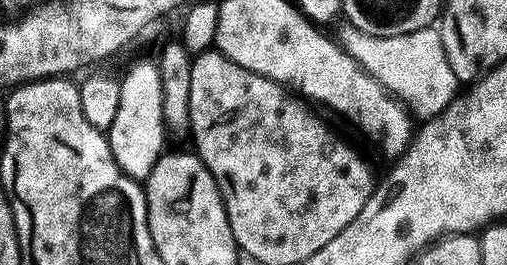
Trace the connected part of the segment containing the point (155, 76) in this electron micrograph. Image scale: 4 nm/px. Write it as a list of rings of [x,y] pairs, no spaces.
[[[152,64],[140,65],[137,69],[130,70],[122,77],[120,90],[122,103],[118,103],[118,115],[114,115],[114,123],[106,130],[108,146],[120,170],[135,181],[143,183],[148,180],[150,171],[166,149],[159,68]]]

